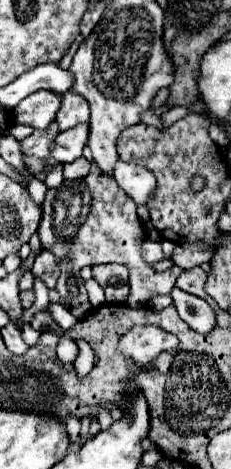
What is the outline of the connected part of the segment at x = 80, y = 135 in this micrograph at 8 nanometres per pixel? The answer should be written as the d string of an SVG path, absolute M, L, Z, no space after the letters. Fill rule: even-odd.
M79 124L79 128L69 128L67 132L61 132L51 146L51 156L61 164L77 160L87 146L87 128L89 124Z

